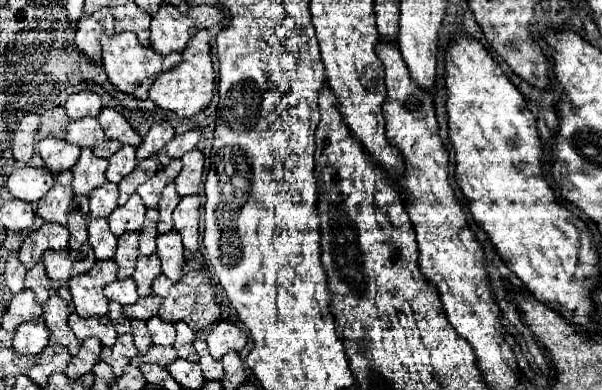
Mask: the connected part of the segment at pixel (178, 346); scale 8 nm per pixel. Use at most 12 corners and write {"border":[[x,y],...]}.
{"border":[[175,322],[173,348],[179,358],[197,362],[195,332],[185,322]]}

